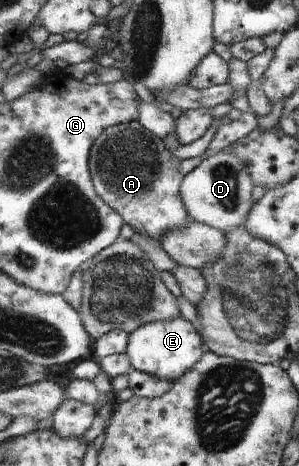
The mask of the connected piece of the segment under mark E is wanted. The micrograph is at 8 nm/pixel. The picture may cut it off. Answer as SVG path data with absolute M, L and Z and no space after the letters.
M180 315L170 320L152 321L137 326L127 335L128 342L124 353L130 368L157 376L162 380L174 382L200 360L204 351L196 329Z

